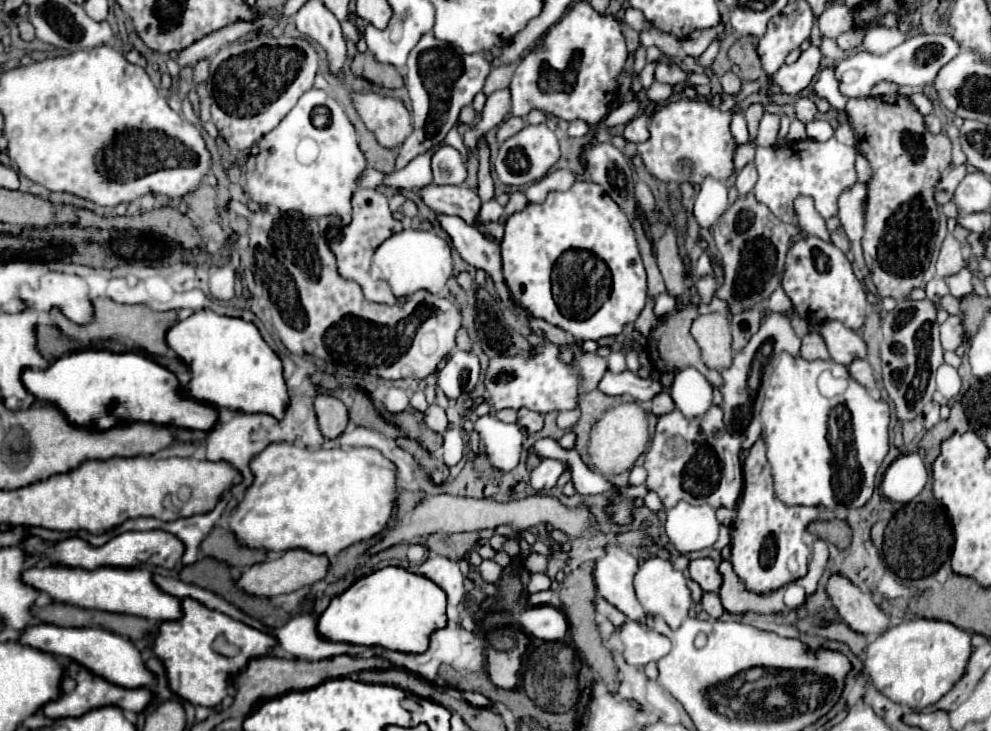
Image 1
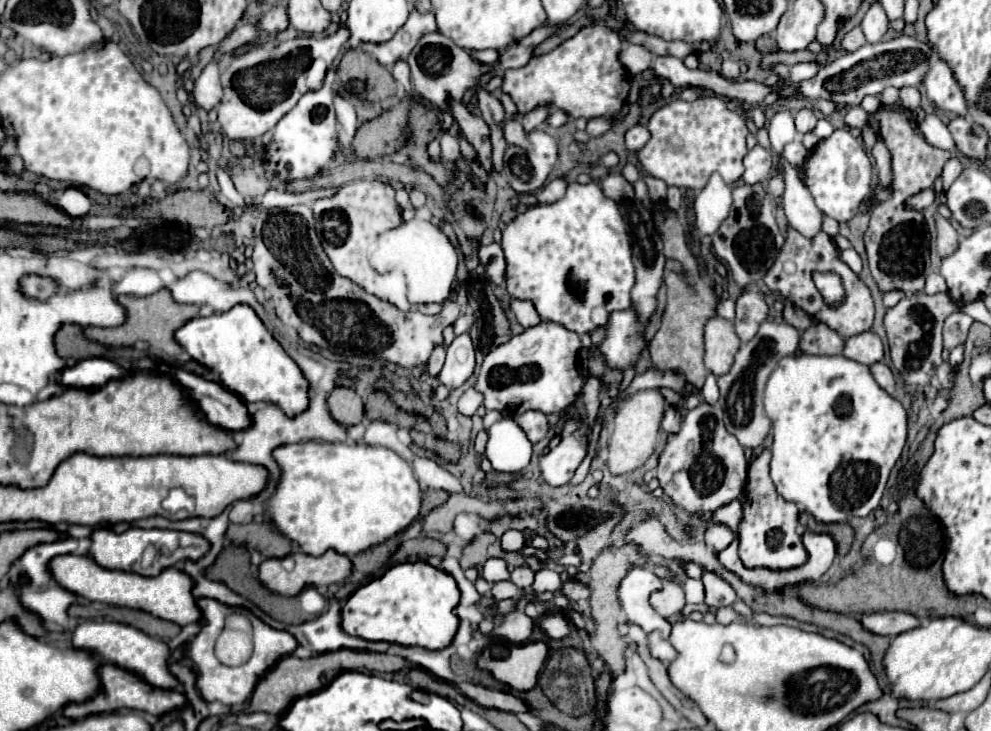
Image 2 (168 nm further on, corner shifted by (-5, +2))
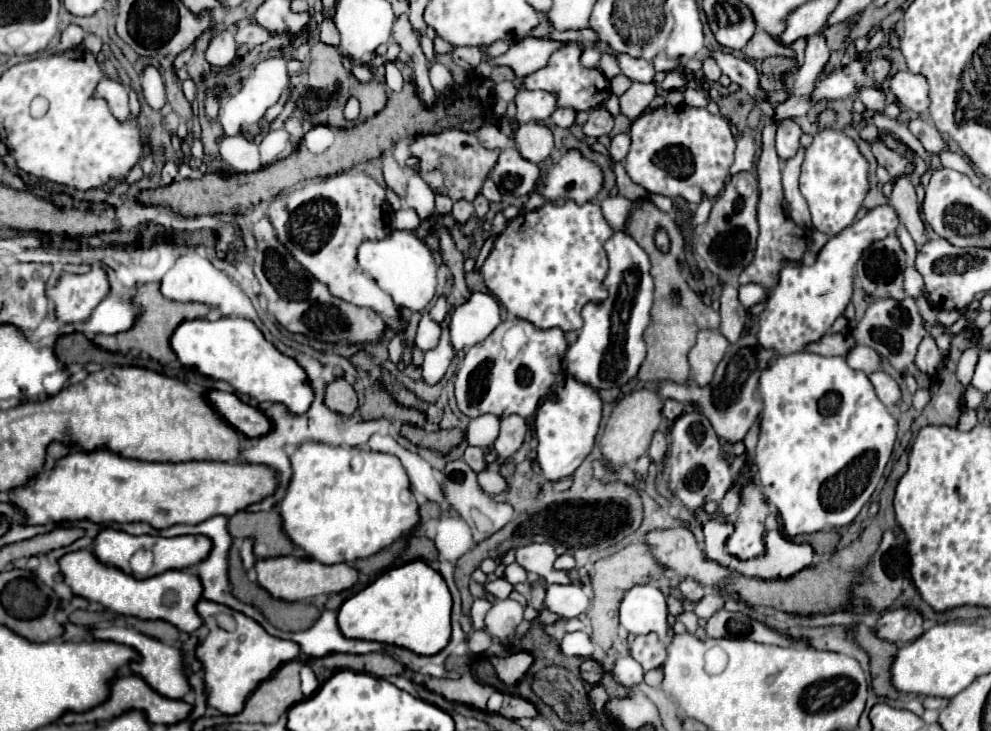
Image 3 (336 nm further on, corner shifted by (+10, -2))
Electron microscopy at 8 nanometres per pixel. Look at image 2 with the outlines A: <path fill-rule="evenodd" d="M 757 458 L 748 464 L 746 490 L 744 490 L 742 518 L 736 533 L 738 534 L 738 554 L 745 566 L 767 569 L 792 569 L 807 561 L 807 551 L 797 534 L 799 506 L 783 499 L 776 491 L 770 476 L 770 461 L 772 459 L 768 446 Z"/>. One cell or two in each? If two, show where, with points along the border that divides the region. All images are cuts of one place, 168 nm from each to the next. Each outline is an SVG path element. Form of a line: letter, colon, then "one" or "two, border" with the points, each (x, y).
A: one

